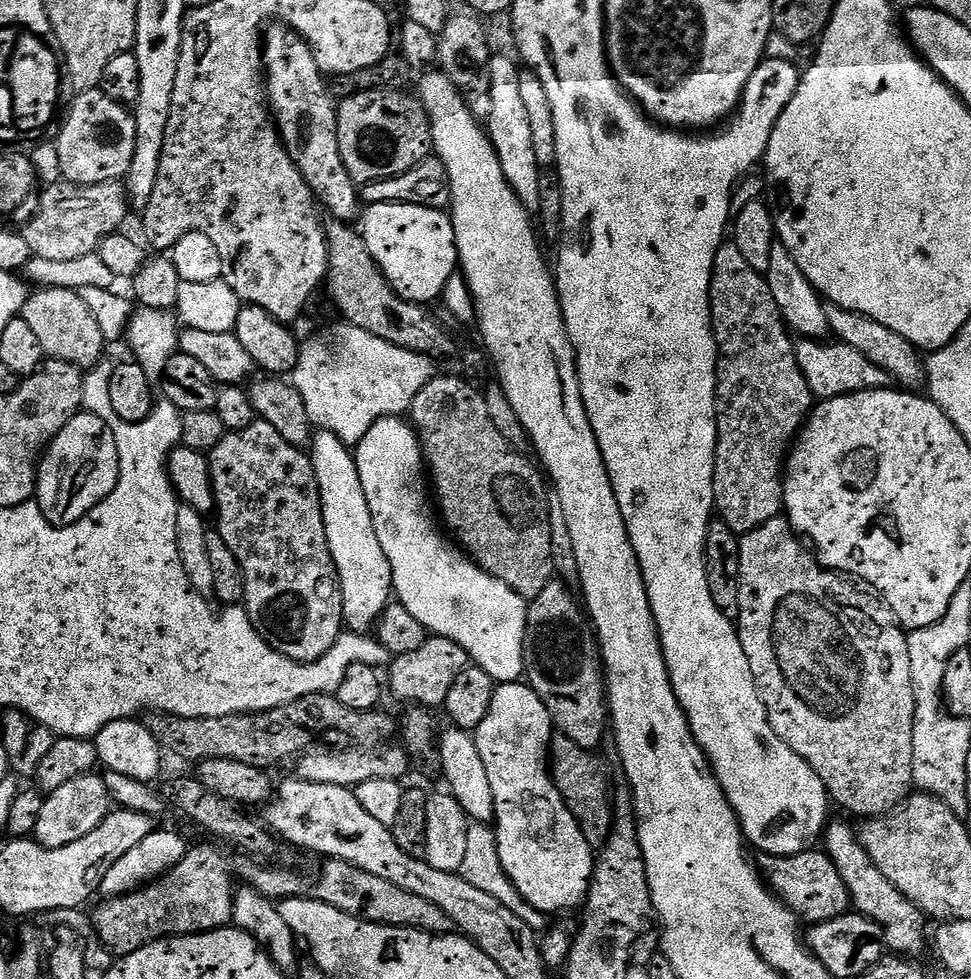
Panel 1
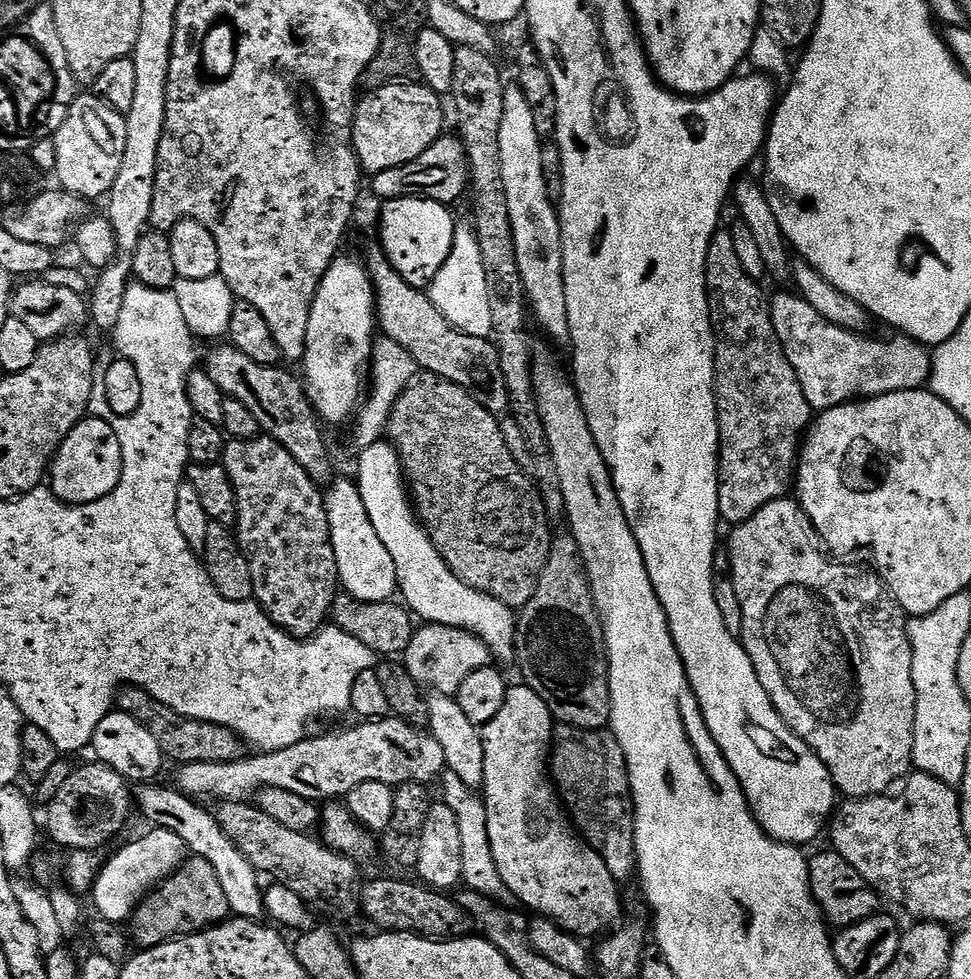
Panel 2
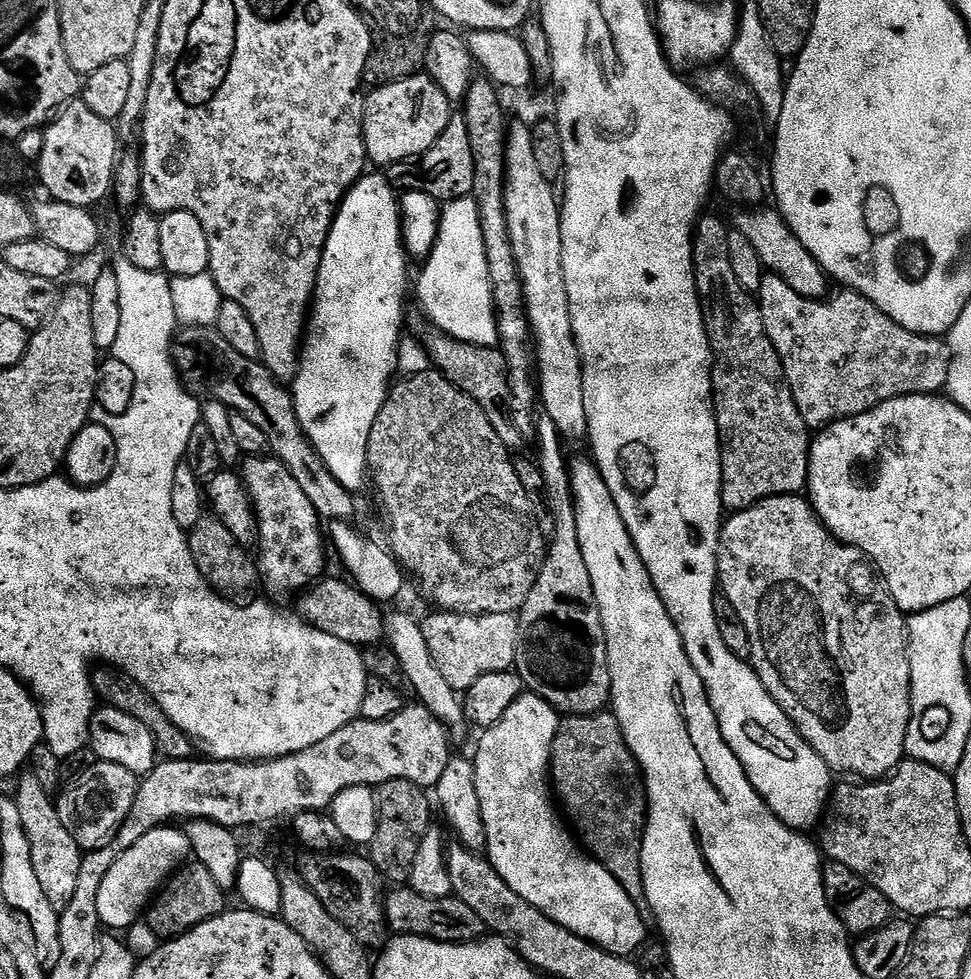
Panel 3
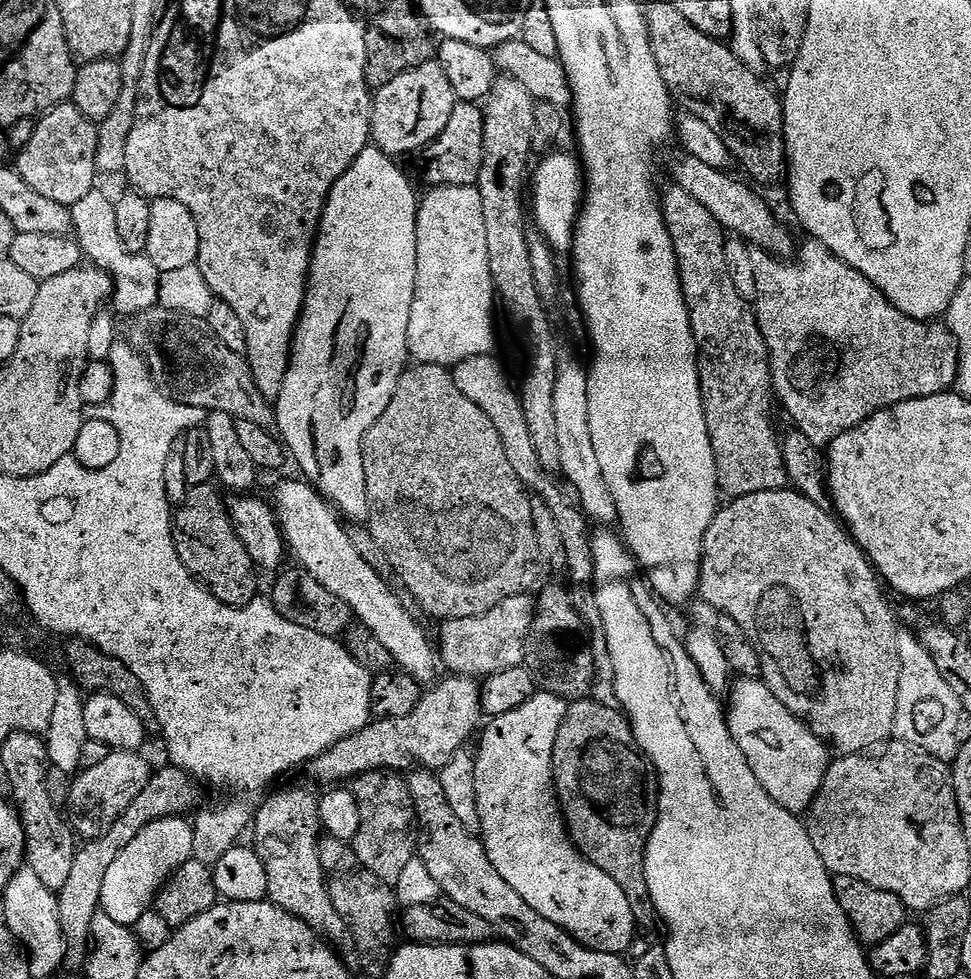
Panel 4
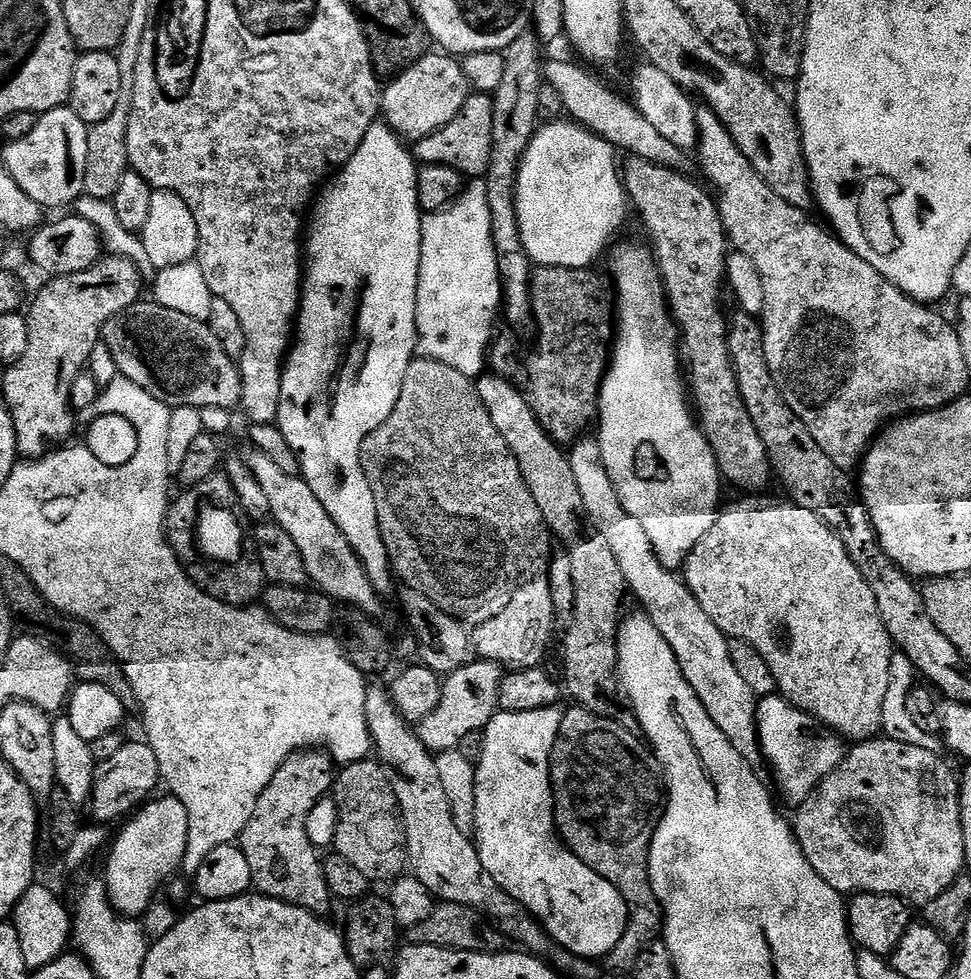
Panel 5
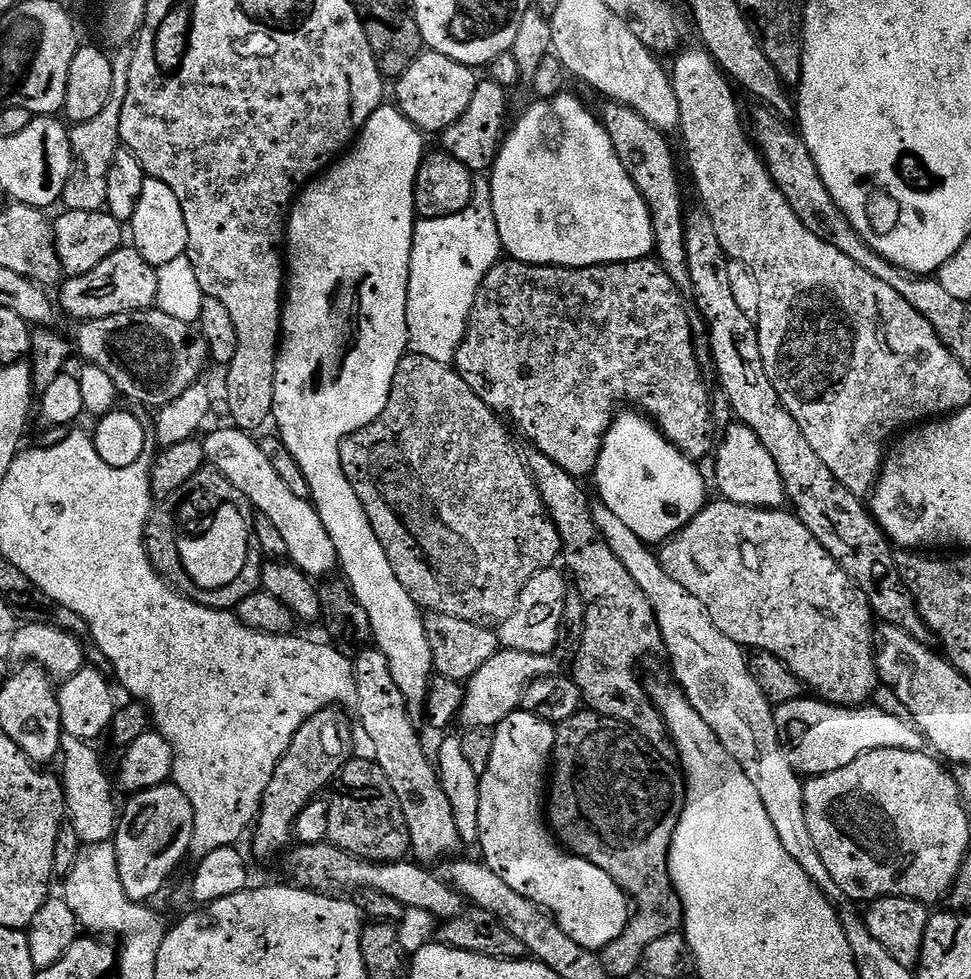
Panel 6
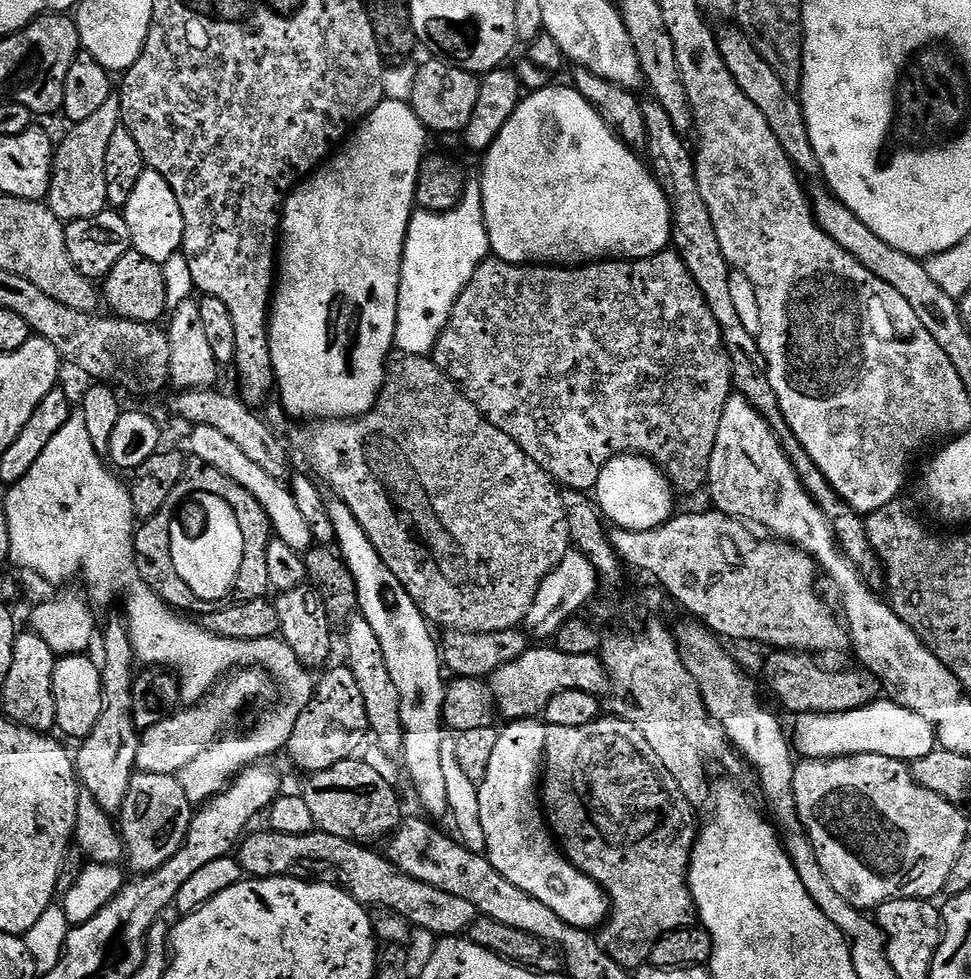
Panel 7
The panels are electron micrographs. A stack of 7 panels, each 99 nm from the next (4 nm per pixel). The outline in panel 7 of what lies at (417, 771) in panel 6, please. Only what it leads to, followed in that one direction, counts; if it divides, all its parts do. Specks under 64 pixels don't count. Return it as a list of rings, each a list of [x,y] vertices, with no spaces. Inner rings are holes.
[[[353,614],[346,621],[348,629],[344,632],[344,640],[348,643],[348,660],[346,666],[354,674],[358,682],[358,690],[362,693],[362,702],[366,702],[366,718],[371,735],[376,736],[380,748],[384,752],[399,753],[404,747],[404,731],[398,706],[398,686],[390,678],[390,670],[386,670],[386,654],[382,654],[382,645],[378,642],[378,634],[370,627],[370,622],[359,614]]]

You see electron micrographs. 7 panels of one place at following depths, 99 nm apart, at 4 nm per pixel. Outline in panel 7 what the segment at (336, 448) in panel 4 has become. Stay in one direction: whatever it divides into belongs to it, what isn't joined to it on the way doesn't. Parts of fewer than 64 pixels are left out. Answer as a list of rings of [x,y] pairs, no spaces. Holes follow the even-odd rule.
[[[385,99],[365,120],[356,125],[350,138],[331,158],[316,169],[311,178],[305,179],[287,193],[280,233],[278,236],[278,279],[274,284],[274,295],[268,318],[268,341],[270,358],[276,375],[275,387],[280,388],[280,400],[292,416],[305,416],[305,421],[347,420],[369,412],[376,404],[384,385],[384,374],[396,343],[396,319],[398,318],[398,290],[400,289],[400,263],[404,257],[404,243],[408,233],[408,223],[416,204],[416,183],[419,166],[424,160],[430,133],[414,114],[411,103],[402,100]],[[336,498],[329,503],[328,513],[336,531],[335,547],[346,562],[350,574],[354,574],[359,615],[364,616],[366,622],[370,622],[370,627],[374,629],[374,634],[378,634],[382,654],[386,654],[386,670],[390,670],[390,678],[394,686],[398,686],[398,706],[404,731],[402,757],[404,756],[409,776],[416,783],[416,796],[420,799],[421,806],[429,812],[425,812],[429,817],[447,817],[448,799],[442,771],[442,750],[446,746],[446,672],[442,667],[437,637],[432,637],[433,629],[424,613],[418,610],[414,598],[406,594],[402,582],[394,578],[390,566],[386,566],[378,550],[374,550],[366,530],[362,530],[358,518],[354,518],[350,506]]]

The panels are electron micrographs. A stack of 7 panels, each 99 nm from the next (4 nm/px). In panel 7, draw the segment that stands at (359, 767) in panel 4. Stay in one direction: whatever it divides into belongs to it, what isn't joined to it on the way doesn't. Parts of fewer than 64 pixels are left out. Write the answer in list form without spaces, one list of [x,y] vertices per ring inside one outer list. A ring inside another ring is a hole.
[[[530,646],[512,662],[506,662],[490,677],[492,695],[496,698],[498,712],[505,721],[531,720],[543,713],[544,707],[562,690],[582,690],[597,698],[608,690],[608,671],[599,655],[566,654],[554,646]]]

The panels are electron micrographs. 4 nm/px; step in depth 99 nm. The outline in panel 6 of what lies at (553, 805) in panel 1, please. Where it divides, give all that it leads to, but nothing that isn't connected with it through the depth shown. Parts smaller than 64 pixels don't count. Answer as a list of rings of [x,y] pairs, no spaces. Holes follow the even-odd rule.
[[[523,710],[510,714],[494,730],[494,754],[490,754],[490,766],[486,766],[484,775],[480,777],[481,801],[478,805],[478,826],[480,838],[478,847],[483,863],[488,865],[506,886],[510,886],[522,898],[530,898],[538,906],[551,912],[552,917],[578,942],[578,946],[586,946],[590,951],[599,953],[608,950],[612,944],[628,928],[630,920],[630,901],[624,892],[606,874],[606,870],[598,870],[582,857],[575,856],[556,839],[546,819],[546,777],[550,772],[552,751],[556,741],[556,729],[542,718]]]

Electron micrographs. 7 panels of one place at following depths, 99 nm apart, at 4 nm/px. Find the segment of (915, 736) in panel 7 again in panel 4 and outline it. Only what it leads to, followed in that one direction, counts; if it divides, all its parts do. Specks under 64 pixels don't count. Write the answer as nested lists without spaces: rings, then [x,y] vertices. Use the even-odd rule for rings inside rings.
[[[763,679],[735,681],[731,689],[732,705],[726,708],[728,729],[738,742],[738,750],[746,754],[750,770],[754,770],[762,790],[786,810],[807,813],[824,781],[830,763],[829,749],[764,685]],[[736,688],[736,689],[735,689]]]

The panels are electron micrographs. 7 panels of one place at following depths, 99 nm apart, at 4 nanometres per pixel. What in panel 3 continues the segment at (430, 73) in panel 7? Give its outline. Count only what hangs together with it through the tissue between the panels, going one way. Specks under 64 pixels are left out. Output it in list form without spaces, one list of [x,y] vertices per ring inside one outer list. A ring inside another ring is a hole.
[[[426,74],[373,87],[364,98],[364,141],[369,161],[373,165],[387,166],[423,156],[438,138],[442,138],[446,126],[452,121],[452,108],[453,101],[448,100]]]

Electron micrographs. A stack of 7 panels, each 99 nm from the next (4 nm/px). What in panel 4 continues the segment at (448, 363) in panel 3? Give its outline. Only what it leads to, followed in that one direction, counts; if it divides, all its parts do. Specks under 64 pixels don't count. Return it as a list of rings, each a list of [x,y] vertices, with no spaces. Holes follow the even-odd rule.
[[[495,355],[475,356],[470,360],[463,360],[451,369],[454,382],[474,406],[481,408],[494,422],[494,430],[502,438],[502,446],[506,450],[506,458],[510,461],[510,467],[514,469],[514,474],[524,484],[525,489],[535,496],[540,496],[546,506],[554,514],[558,527],[562,530],[562,539],[566,544],[566,558],[568,566],[567,575],[572,575],[572,580],[576,584],[593,583],[592,573],[592,536],[588,527],[590,521],[583,511],[571,499],[564,497],[564,492],[555,484],[553,473],[548,472],[542,466],[542,458],[538,458],[538,453],[534,450],[532,439],[530,439],[530,429],[526,426],[526,414],[522,414],[522,402],[517,385],[508,377],[508,372],[504,369],[504,364],[500,360],[495,360]]]

